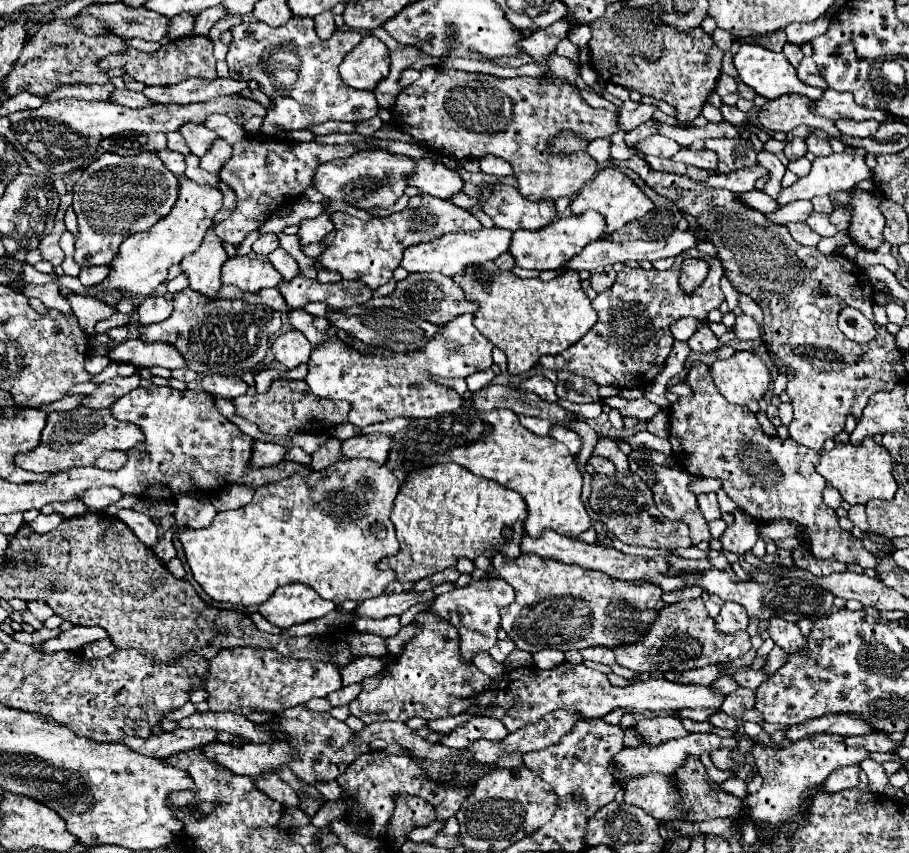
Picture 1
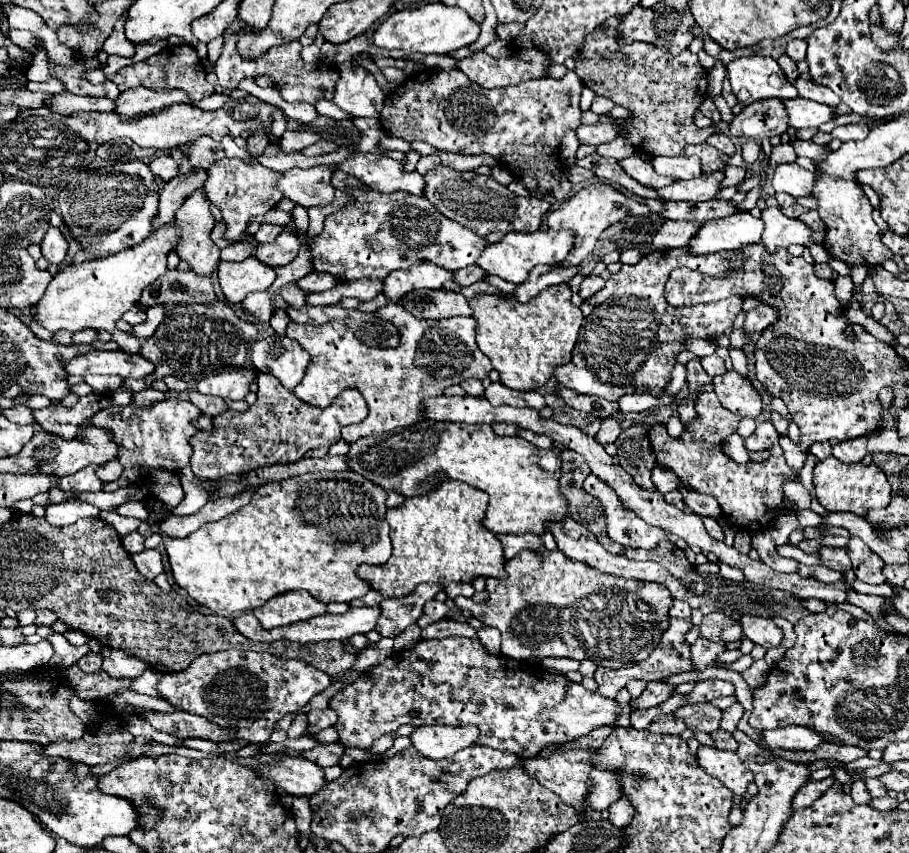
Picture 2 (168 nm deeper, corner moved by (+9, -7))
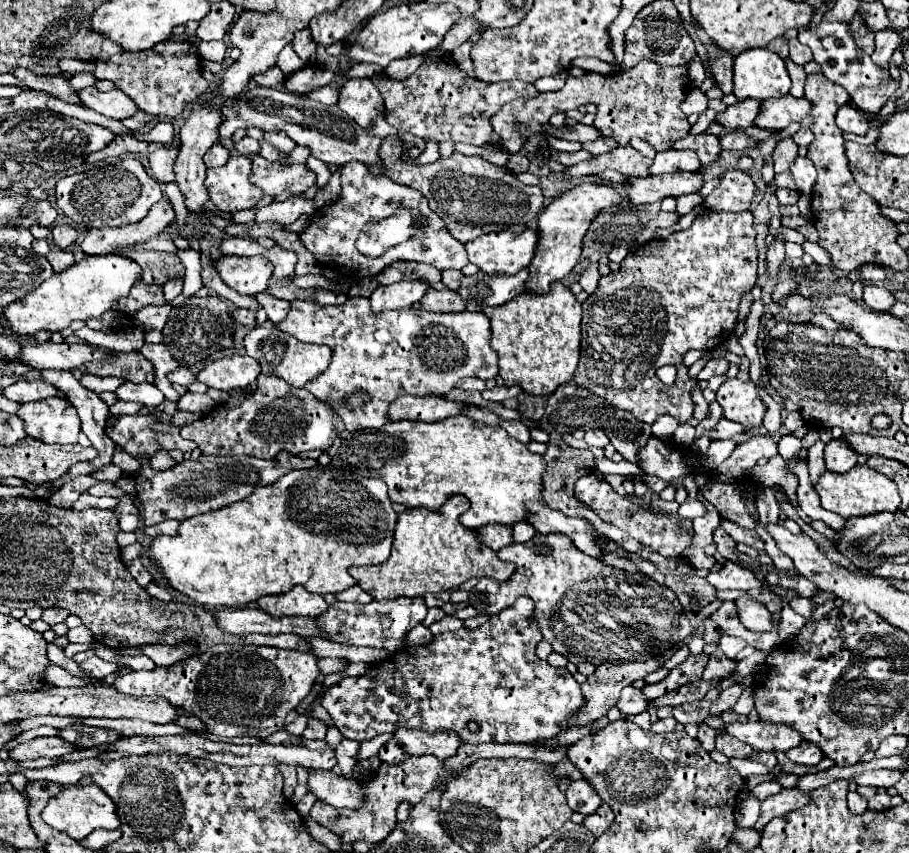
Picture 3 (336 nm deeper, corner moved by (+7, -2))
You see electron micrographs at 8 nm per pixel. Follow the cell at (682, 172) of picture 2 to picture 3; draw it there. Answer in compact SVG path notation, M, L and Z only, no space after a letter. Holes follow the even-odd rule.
M665 150L657 152L651 164L651 174L663 174L663 172L697 172L699 160L695 158L693 150Z

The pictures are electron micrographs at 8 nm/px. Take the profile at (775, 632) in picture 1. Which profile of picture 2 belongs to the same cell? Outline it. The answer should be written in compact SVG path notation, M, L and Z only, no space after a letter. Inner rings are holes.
M743 615L741 623L743 623L743 635L765 649L779 647L783 641L783 631L771 619Z

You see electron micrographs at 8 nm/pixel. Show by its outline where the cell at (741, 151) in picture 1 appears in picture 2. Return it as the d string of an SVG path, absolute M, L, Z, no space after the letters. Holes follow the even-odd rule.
M689 145L685 147L685 155L695 155L701 159L701 167L703 167L703 173L715 173L715 171L721 171L725 169L729 157L721 151L717 151L715 147L711 145Z

